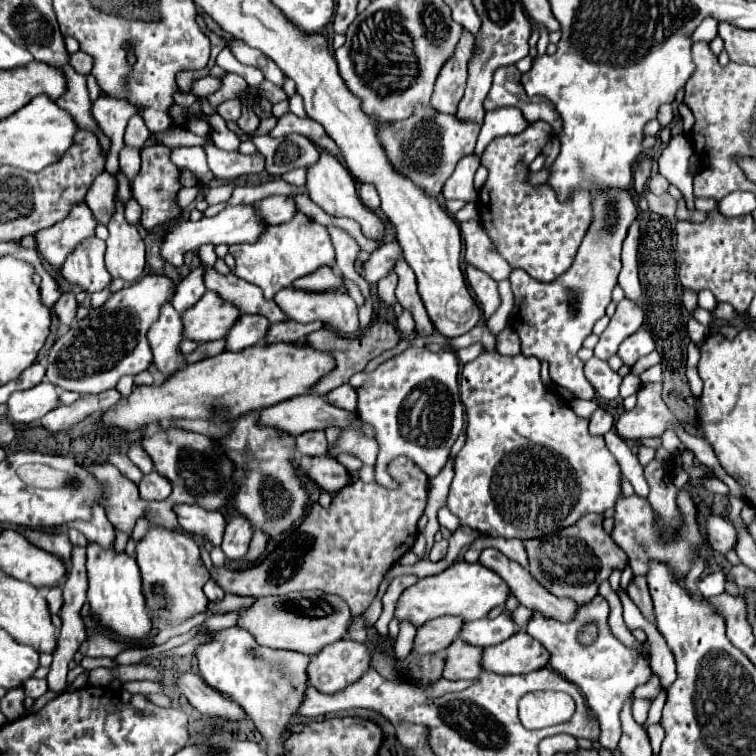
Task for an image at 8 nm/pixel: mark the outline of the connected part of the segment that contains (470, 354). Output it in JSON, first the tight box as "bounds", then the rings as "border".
{"bounds":[456,342,484,364],"border":[[[478,342],[478,344],[472,344],[472,346],[468,346],[468,348],[456,350],[456,356],[458,356],[460,364],[466,364],[466,362],[470,362],[470,360],[476,360],[482,352],[484,352],[484,346]]]}

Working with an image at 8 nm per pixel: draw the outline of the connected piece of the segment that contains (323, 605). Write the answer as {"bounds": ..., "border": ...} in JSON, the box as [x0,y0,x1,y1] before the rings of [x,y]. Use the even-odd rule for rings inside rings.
{"bounds":[238,590,352,656],"border":[[[322,590],[256,598],[254,606],[244,610],[238,620],[238,626],[252,632],[260,646],[296,650],[308,656],[314,656],[324,646],[346,638],[350,624],[352,614],[348,610],[348,604],[340,596],[324,594]]]}

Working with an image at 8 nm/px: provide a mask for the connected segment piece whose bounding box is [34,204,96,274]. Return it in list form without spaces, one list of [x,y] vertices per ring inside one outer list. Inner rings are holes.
[[[78,204],[72,208],[66,220],[40,230],[34,234],[36,250],[42,260],[46,260],[56,274],[60,274],[68,254],[80,246],[80,242],[94,236],[96,220],[86,204]]]

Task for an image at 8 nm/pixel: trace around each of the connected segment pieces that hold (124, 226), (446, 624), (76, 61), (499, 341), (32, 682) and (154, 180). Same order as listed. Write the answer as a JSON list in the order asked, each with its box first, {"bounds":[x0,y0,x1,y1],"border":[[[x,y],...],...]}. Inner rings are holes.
[{"bounds":[106,202,144,282],"border":[[[116,202],[116,214],[108,224],[106,270],[112,278],[136,282],[144,270],[144,242],[134,226],[124,218],[124,206]]]},{"bounds":[414,616,464,654],"border":[[[440,616],[426,622],[418,628],[414,650],[418,654],[446,650],[460,636],[460,626],[464,626],[464,620],[456,616]]]},{"bounds":[70,50,94,76],"border":[[[78,50],[78,52],[74,52],[74,54],[70,56],[72,68],[74,68],[78,74],[84,74],[84,76],[92,72],[92,62],[94,62],[94,58],[92,58],[90,54],[82,52],[82,50]]]},{"bounds":[496,328,520,356],"border":[[[506,328],[502,334],[498,334],[498,338],[496,338],[496,348],[498,348],[500,354],[506,354],[506,356],[518,354],[518,350],[520,350],[518,334],[516,334],[512,328]]]},{"bounds":[24,678,48,698],"border":[[[30,678],[28,682],[24,684],[24,690],[26,690],[26,696],[30,698],[40,698],[46,690],[48,690],[48,682],[46,679]]]},{"bounds":[132,144,180,232],"border":[[[162,144],[148,146],[140,154],[142,154],[142,166],[140,166],[140,172],[132,180],[132,194],[142,208],[144,230],[154,232],[156,228],[166,226],[172,220],[176,220],[180,214],[178,202],[176,202],[176,194],[180,190],[180,184],[178,184],[180,170],[178,170],[178,166],[174,166],[170,162],[170,148],[168,146],[162,146]]]}]

